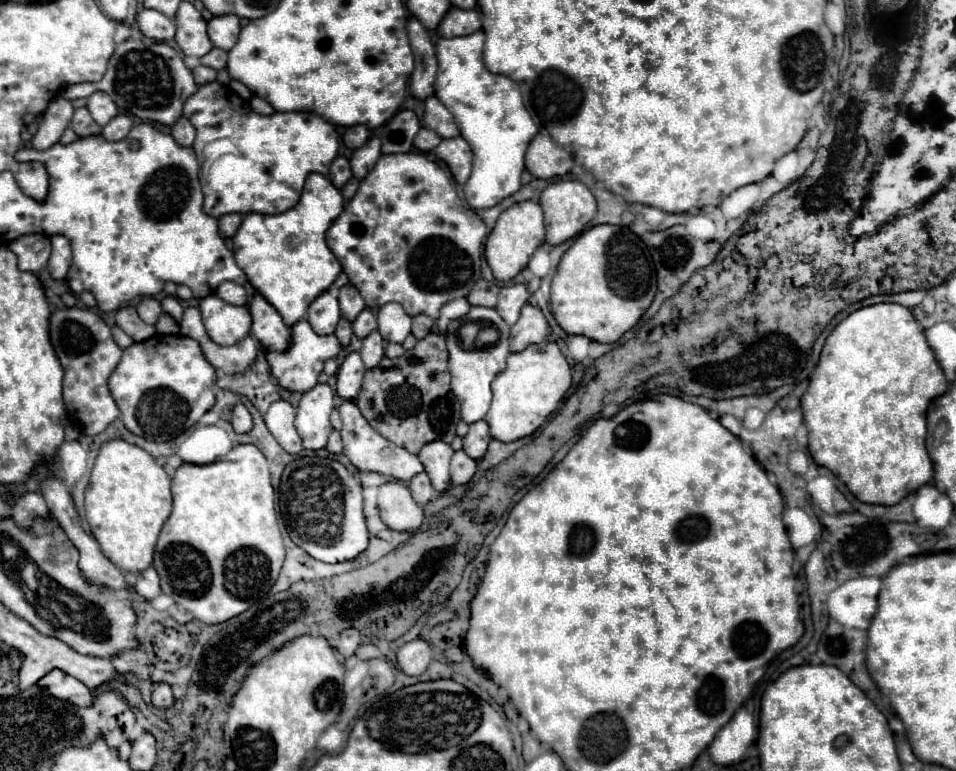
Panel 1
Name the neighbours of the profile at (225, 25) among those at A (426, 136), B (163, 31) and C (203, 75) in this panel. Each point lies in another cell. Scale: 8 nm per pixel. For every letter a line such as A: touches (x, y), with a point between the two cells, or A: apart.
A: apart
B: apart
C: apart

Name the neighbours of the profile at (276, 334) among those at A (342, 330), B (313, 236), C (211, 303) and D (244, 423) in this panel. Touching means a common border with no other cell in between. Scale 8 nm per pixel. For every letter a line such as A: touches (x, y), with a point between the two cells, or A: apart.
A: apart
B: touches (273, 307)
C: touches (251, 318)
D: apart

